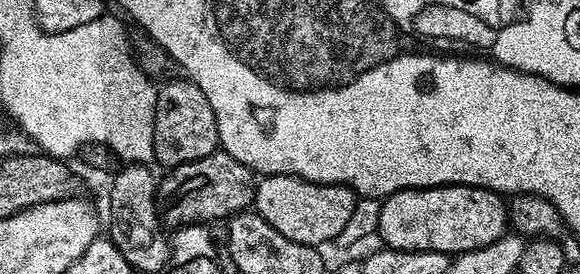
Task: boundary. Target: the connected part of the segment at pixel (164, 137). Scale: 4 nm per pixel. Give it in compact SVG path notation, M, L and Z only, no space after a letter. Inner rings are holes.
M179 77L157 90L154 113L154 153L153 160L171 169L190 161L201 160L209 156L219 146L217 137L217 119L213 109L198 89L196 83Z

